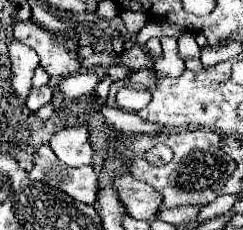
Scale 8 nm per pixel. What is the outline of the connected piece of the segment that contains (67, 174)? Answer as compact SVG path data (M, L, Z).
M42 145L34 155L34 169L30 171L30 179L46 181L52 187L68 193L72 199L80 203L94 205L98 191L98 177L92 165L84 167L68 167L64 165L48 145Z

